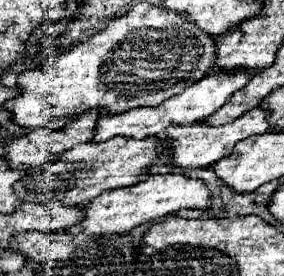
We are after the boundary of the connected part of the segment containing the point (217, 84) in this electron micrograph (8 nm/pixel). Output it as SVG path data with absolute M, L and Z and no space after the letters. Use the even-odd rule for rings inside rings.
M218 70L216 74L208 74L202 80L198 80L196 84L188 86L182 94L164 100L156 108L132 108L132 112L124 112L124 114L116 114L116 116L102 116L96 124L94 140L102 142L112 136L130 136L130 138L162 136L168 126L200 122L200 120L212 116L212 112L216 112L232 96L232 92L236 92L238 88L244 88L244 84L248 84L250 78L252 78L252 72L248 72L248 70L232 70L232 72Z

